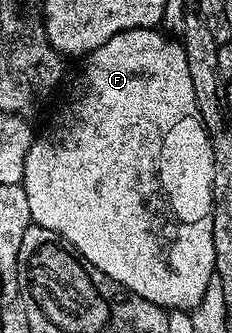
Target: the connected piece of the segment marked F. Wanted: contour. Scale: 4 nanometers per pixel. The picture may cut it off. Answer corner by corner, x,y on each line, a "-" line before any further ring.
156,28
132,29
123,31
103,47
88,54
84,62
85,70
81,73
81,94
77,101
69,105
69,110
54,123
53,129
45,134
34,136
31,147
27,151
27,159
23,167
21,188
27,195
30,222
39,227
47,227
47,231
55,231
75,246
84,257
99,271
111,275
125,288
135,291
143,299
153,301
166,311
192,311
204,297
204,291
215,274
215,239
213,238
213,156
211,143
201,121
199,107
195,103
195,90
191,88
191,74
187,72
187,55
180,40
164,37

